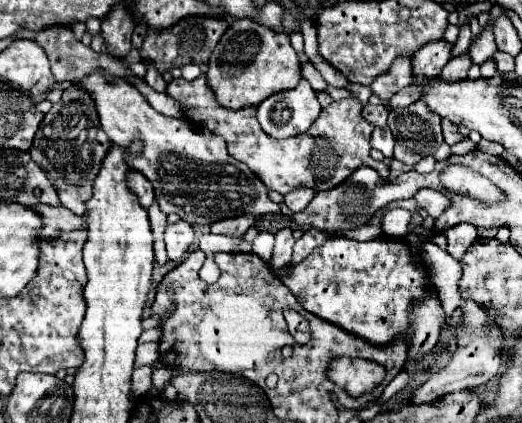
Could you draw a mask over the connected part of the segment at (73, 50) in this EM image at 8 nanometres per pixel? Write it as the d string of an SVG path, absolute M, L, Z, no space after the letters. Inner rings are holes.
M50 27L44 31L36 33L36 43L42 45L42 49L46 51L48 59L52 61L52 75L56 79L56 83L74 83L80 81L82 77L94 73L94 71L102 71L106 81L114 81L114 79L124 79L128 83L132 83L128 69L114 57L110 57L108 53L96 53L90 47L82 45L80 41L74 39L74 33L70 27Z

